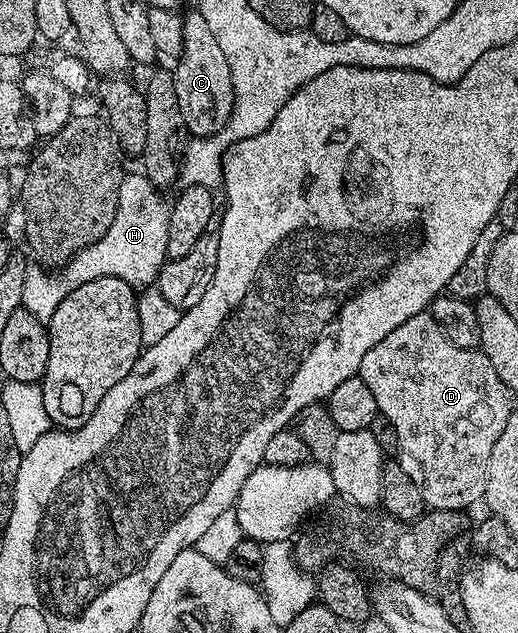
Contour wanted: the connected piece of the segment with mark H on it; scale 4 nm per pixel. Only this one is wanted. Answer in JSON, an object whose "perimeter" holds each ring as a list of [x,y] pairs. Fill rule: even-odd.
{"perimeter":[[[127,174],[118,190],[118,208],[108,233],[100,237],[91,247],[78,251],[57,273],[41,265],[30,265],[24,277],[24,297],[22,306],[32,317],[49,324],[56,305],[80,285],[96,281],[96,277],[120,277],[128,285],[141,289],[155,282],[162,266],[168,261],[168,221],[170,207],[161,199],[159,192],[149,186],[145,174]]]}

